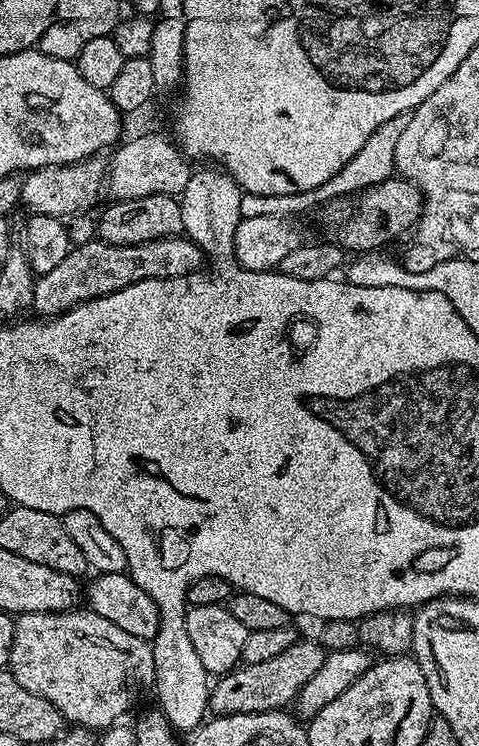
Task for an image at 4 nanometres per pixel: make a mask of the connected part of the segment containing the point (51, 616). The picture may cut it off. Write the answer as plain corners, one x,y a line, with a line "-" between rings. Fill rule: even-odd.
73,610
71,612
22,612
15,617
16,625
14,626
14,642
10,646
10,658
8,659
8,668
14,674
14,678
18,678
18,682
22,682
22,686
26,686
26,690
30,690
30,694
38,694
42,698
46,698
60,711
65,721
71,722
73,725
89,730
107,730
120,720
132,707
136,704
136,699
143,694
144,691
151,689
156,683
156,671
154,670
154,654
152,653
152,645
142,638
134,638
134,634
126,634
126,630
114,626
114,622
102,618
91,610

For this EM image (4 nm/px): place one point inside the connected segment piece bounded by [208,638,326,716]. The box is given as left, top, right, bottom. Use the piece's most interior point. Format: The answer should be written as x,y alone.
269,686

